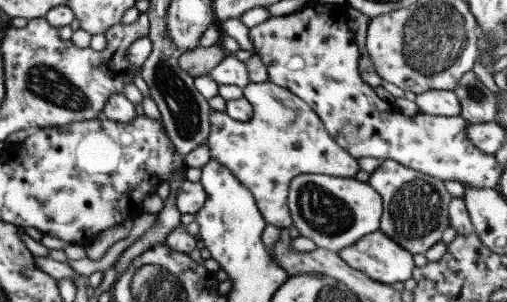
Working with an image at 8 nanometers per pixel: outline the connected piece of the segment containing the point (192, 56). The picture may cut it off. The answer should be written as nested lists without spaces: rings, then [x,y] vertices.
[[[219,44],[210,47],[196,47],[185,51],[179,58],[179,67],[192,78],[209,75],[228,56],[228,52]]]

